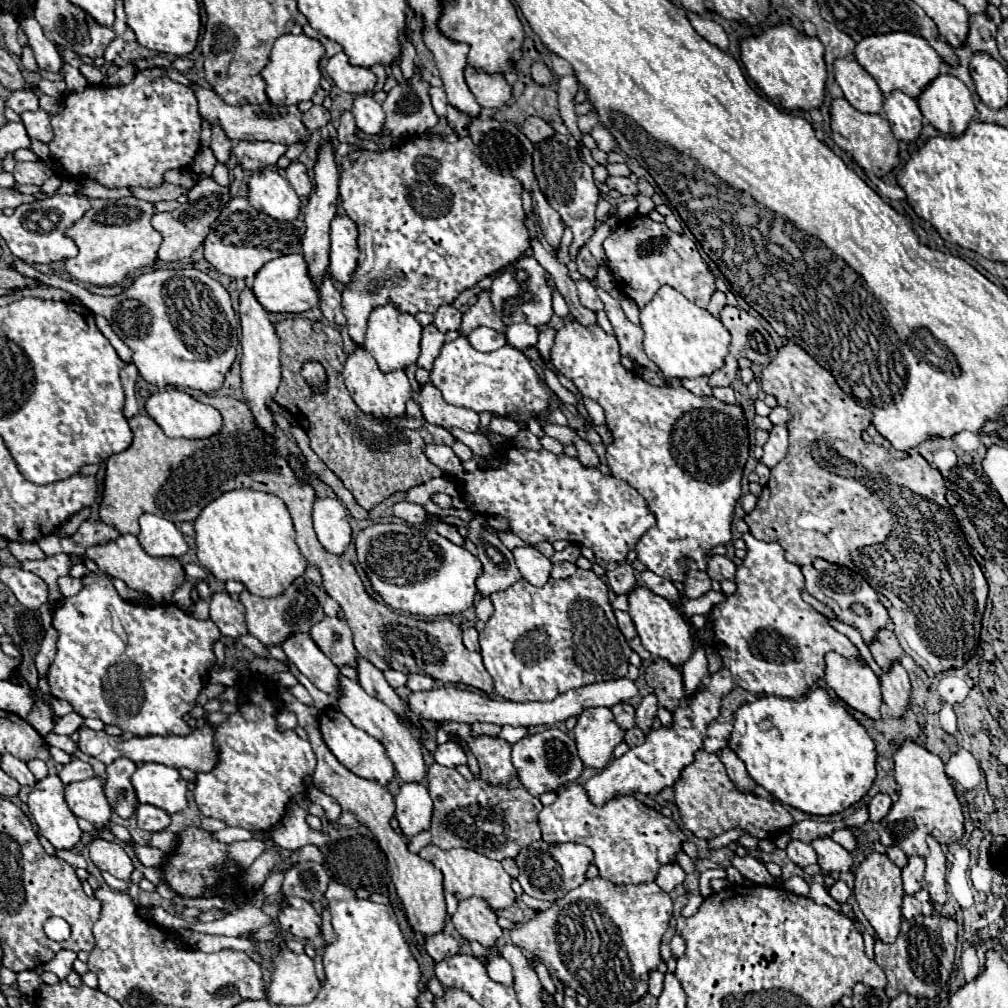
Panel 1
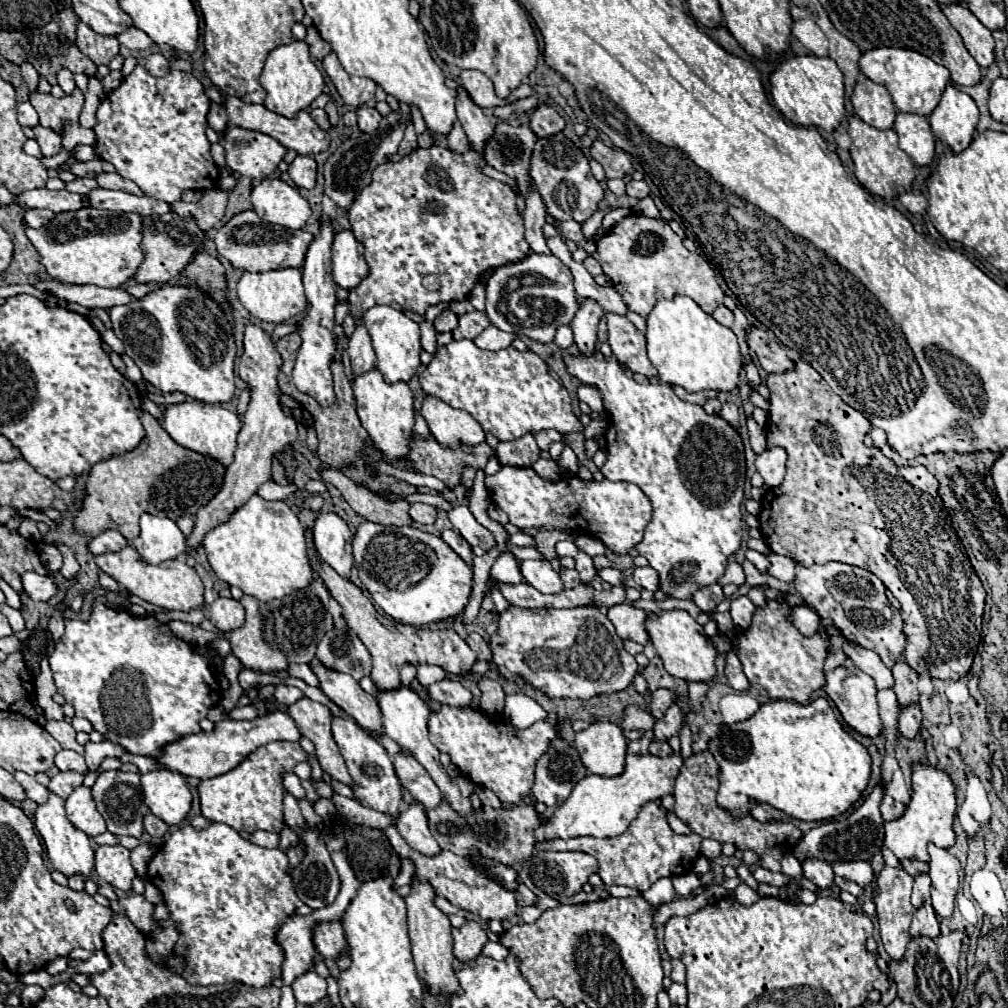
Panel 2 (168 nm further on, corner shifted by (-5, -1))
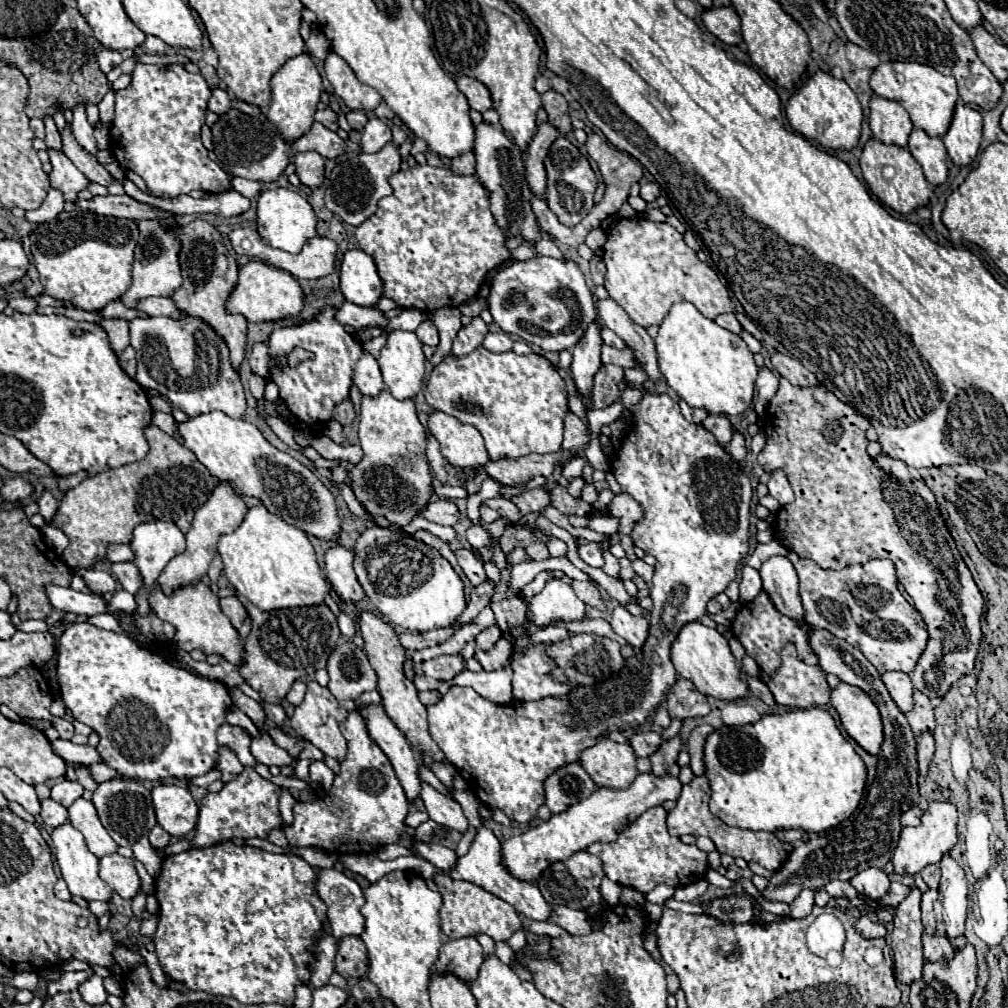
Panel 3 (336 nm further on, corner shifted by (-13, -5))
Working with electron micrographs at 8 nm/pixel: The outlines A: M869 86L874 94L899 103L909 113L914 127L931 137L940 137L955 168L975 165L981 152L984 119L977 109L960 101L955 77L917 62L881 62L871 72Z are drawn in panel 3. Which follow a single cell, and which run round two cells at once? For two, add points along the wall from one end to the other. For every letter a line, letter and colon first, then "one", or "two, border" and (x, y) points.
A: two, border (959, 101), (955, 104), (949, 126), (941, 137)

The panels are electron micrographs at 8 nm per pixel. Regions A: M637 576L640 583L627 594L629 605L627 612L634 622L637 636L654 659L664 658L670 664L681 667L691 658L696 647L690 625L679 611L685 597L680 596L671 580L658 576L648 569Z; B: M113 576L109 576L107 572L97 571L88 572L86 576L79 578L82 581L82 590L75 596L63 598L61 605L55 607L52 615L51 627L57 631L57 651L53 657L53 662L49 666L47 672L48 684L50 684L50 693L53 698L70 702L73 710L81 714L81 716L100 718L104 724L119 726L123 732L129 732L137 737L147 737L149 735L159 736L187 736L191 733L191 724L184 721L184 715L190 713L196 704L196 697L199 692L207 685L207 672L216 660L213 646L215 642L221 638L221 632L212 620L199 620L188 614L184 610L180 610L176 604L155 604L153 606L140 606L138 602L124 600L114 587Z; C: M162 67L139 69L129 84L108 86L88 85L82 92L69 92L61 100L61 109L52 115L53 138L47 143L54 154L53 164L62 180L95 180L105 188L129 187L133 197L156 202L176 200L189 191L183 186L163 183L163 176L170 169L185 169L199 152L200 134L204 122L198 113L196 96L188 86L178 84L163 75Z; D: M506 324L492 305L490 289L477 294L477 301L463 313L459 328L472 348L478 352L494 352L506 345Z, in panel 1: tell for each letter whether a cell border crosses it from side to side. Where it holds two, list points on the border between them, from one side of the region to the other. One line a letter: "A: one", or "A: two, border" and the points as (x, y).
A: two, border (639, 583), (645, 584), (659, 595), (665, 597), (678, 609)
B: one
C: two, border (162, 182), (160, 185), (153, 187), (132, 186), (130, 188)
D: two, border (504, 335), (492, 327), (479, 325), (465, 336)

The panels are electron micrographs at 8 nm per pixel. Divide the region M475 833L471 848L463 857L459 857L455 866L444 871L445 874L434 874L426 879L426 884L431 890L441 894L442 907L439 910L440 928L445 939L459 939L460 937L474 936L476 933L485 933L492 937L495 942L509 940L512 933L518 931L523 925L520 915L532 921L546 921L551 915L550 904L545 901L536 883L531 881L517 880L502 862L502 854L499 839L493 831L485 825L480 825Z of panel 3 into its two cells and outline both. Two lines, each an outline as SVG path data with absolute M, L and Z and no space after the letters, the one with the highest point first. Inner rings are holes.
M483 824L480 826L475 833L475 839L473 839L468 853L464 857L459 857L455 862L455 866L448 869L448 871L444 871L444 875L449 875L455 880L469 881L469 883L479 885L485 891L489 891L489 893L499 897L502 901L507 901L509 905L513 905L517 913L526 917L530 922L548 920L551 915L550 904L545 901L536 883L517 880L517 877L513 877L509 873L509 870L505 868L502 862L502 844L499 839L489 827L485 827Z
M434 874L430 879L426 879L426 884L431 890L441 894L442 907L439 910L439 917L441 932L445 939L459 939L474 936L476 933L485 933L497 942L509 940L512 933L523 926L520 914L513 905L485 891L479 885L455 880L444 874Z

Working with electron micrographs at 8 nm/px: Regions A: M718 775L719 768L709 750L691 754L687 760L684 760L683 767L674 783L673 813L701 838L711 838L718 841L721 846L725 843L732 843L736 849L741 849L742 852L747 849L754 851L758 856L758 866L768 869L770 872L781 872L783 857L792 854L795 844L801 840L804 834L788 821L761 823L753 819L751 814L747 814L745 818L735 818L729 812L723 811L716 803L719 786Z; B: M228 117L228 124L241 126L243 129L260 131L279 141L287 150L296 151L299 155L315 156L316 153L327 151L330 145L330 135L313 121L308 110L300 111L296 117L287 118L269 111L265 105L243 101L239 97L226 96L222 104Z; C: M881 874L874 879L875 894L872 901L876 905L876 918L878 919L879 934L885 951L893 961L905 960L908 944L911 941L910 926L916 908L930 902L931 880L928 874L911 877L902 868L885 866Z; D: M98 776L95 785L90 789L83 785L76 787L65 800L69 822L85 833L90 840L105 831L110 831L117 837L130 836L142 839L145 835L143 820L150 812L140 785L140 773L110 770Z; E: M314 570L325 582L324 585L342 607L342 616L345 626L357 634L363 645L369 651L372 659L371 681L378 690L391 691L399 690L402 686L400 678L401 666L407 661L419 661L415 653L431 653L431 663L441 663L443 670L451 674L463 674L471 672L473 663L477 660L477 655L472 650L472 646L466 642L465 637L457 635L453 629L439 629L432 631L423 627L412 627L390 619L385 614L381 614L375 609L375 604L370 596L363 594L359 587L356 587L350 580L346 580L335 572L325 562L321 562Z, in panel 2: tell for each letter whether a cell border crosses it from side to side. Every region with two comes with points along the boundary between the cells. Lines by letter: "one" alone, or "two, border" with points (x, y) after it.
A: one
B: one
C: two, border (914, 878), (910, 902), (915, 908)
D: two, border (90, 788), (93, 804), (102, 817), (107, 830)
E: one

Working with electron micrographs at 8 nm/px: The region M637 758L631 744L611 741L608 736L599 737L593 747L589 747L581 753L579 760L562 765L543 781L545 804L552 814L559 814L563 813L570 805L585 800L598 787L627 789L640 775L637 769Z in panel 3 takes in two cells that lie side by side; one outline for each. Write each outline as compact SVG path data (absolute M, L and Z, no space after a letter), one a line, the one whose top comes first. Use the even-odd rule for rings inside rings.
M604 736L585 749L578 761L598 787L627 789L640 775L637 758L631 744L617 743Z
M580 761L567 763L543 781L545 804L552 814L563 813L570 805L585 800L598 786Z

